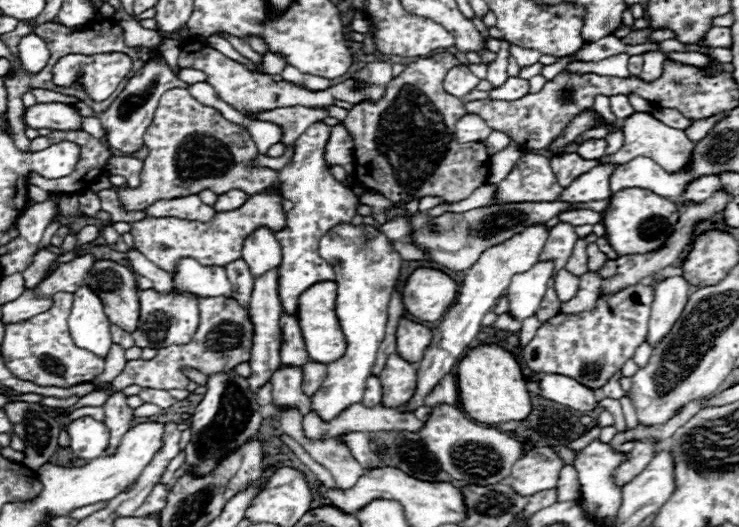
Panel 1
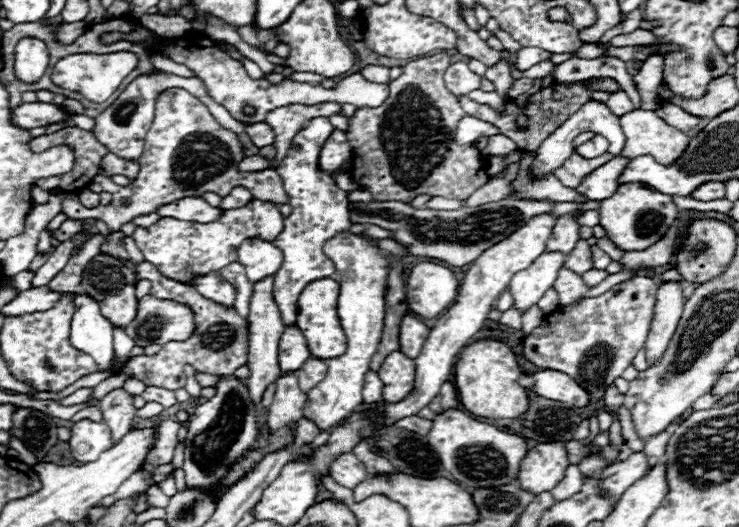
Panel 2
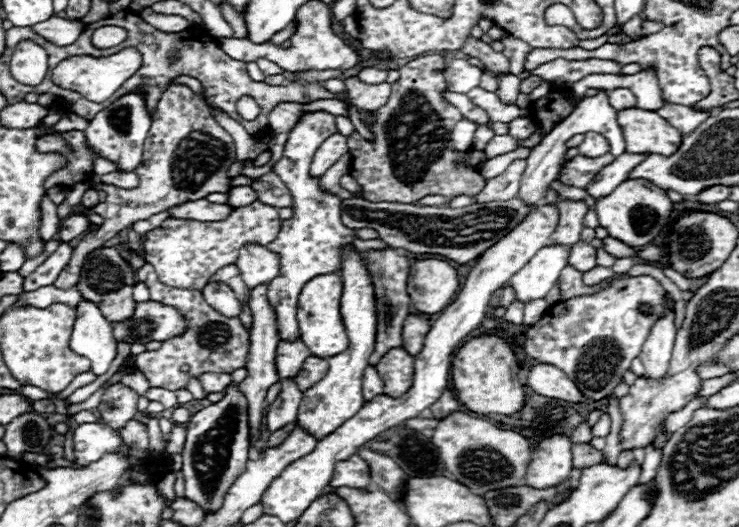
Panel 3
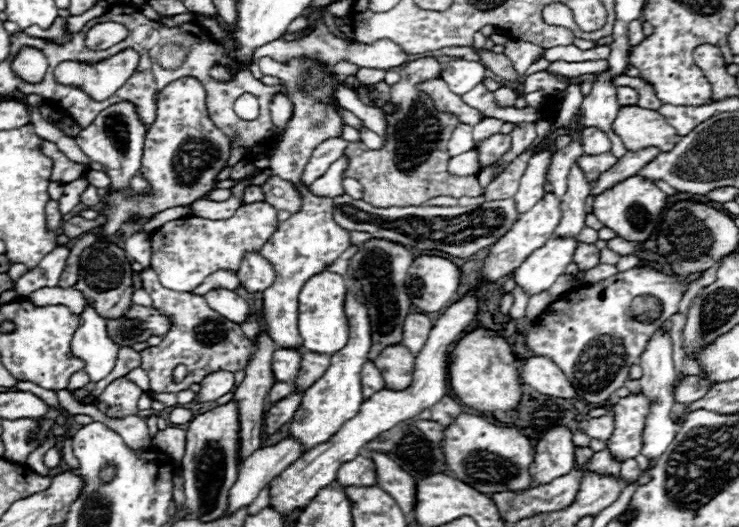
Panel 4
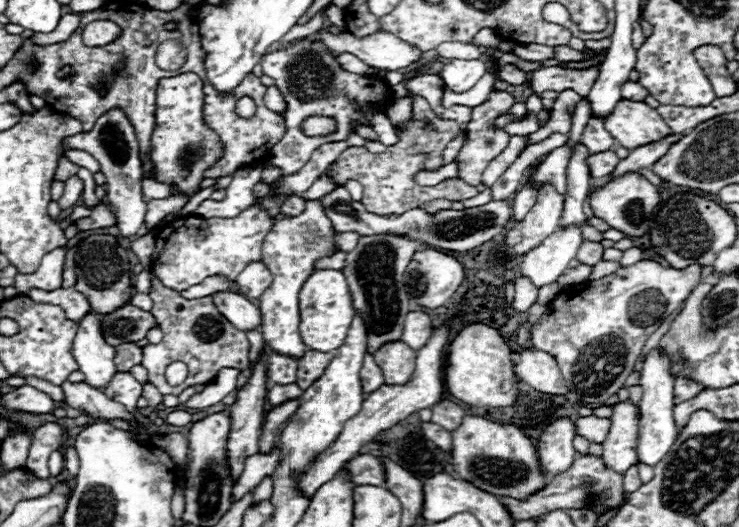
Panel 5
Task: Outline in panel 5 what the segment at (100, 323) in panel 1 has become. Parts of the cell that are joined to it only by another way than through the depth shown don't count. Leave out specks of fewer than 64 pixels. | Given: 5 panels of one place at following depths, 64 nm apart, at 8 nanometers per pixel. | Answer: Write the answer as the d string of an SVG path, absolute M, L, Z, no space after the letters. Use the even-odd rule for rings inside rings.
M90 312L84 316L84 322L80 322L80 328L72 342L72 354L80 366L78 370L86 376L86 384L98 390L102 390L116 374L116 348L106 344L102 338L100 316Z

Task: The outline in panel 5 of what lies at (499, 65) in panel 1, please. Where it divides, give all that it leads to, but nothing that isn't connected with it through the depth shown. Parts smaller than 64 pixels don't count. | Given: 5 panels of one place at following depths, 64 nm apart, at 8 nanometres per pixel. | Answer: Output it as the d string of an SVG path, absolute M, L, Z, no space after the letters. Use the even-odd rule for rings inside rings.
M492 90L492 92L490 92L490 98L488 98L488 104L476 106L476 108L472 110L472 122L466 126L466 130L468 130L468 142L464 144L464 148L460 150L458 158L455 159L459 167L457 177L473 186L478 186L481 183L482 174L484 170L486 170L486 166L490 164L490 160L496 158L496 156L508 146L508 140L510 140L510 136L508 136L504 130L492 128L492 122L494 122L494 118L498 118L502 112L506 112L514 102L516 102L516 100L514 100L512 94L508 94L508 92L504 92L504 90Z

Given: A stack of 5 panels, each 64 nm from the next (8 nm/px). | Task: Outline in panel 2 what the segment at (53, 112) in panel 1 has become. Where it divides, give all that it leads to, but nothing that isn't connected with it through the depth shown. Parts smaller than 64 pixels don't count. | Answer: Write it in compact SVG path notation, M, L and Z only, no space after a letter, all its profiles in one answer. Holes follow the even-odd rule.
M34 102L34 104L20 104L12 112L12 124L24 130L52 126L68 120L70 112L66 112L58 104L46 104L46 102Z

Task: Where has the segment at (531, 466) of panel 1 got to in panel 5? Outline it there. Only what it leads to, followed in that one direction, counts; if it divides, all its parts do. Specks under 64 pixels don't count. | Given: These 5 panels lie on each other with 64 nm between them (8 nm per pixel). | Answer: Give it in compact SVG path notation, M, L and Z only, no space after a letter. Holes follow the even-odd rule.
M560 418L554 420L540 436L536 444L536 454L538 454L538 464L540 470L546 474L562 474L566 472L574 458L576 450L572 446L572 440L576 436L576 428L570 420Z

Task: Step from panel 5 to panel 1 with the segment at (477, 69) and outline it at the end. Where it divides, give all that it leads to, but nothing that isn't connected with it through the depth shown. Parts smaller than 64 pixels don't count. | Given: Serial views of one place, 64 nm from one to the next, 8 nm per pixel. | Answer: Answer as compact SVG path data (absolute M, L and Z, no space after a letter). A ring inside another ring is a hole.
M454 66L444 76L442 84L444 84L444 92L448 92L450 96L456 96L456 98L462 98L468 92L472 92L478 82L480 80L470 72L468 66Z

